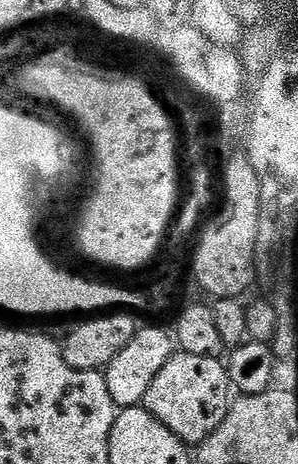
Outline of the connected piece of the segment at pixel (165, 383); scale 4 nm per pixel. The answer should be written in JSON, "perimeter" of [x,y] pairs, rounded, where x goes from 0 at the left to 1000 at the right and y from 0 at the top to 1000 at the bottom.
{"perimeter":[[[591,759],[554,793],[527,802],[513,828],[500,828],[500,845],[487,845],[473,873],[527,905],[540,905],[540,914],[554,914],[581,940],[624,953],[631,963],[654,966],[715,931],[728,931],[779,864],[782,834],[762,791],[735,772]]]}

